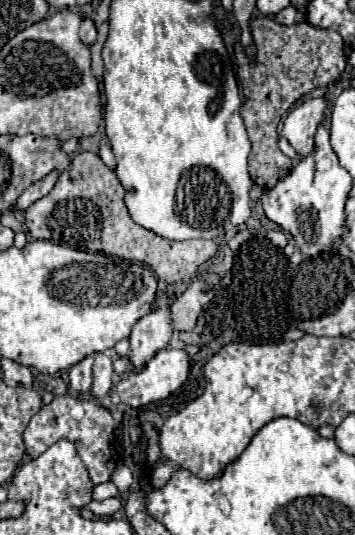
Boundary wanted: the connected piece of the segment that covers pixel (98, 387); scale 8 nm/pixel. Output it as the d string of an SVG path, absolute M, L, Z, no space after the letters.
M98 353L96 361L94 361L94 387L92 387L92 395L104 397L110 391L110 385L112 385L112 359L106 357L104 353Z

